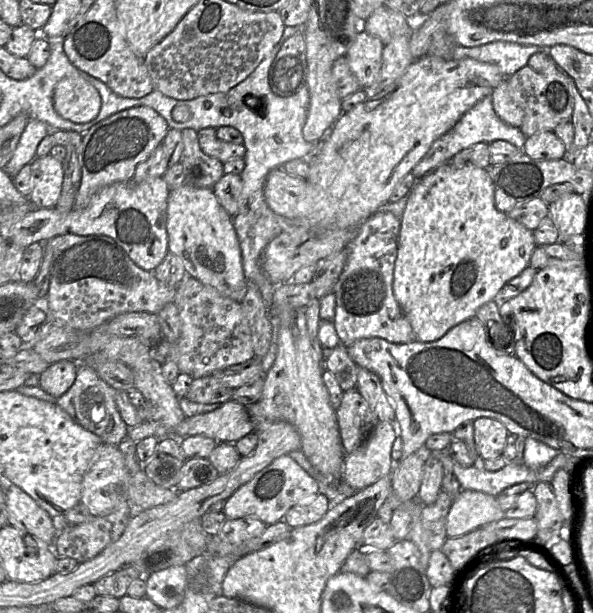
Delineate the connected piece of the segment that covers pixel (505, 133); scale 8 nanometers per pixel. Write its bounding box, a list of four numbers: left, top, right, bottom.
[444,96,526,163]

